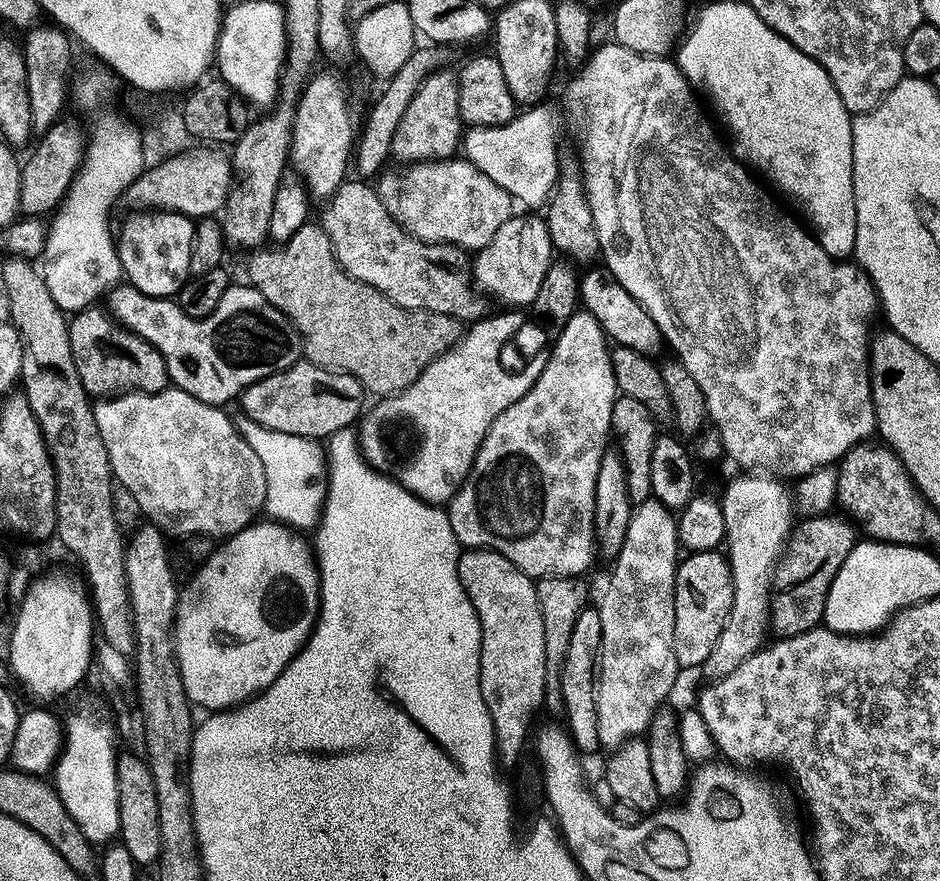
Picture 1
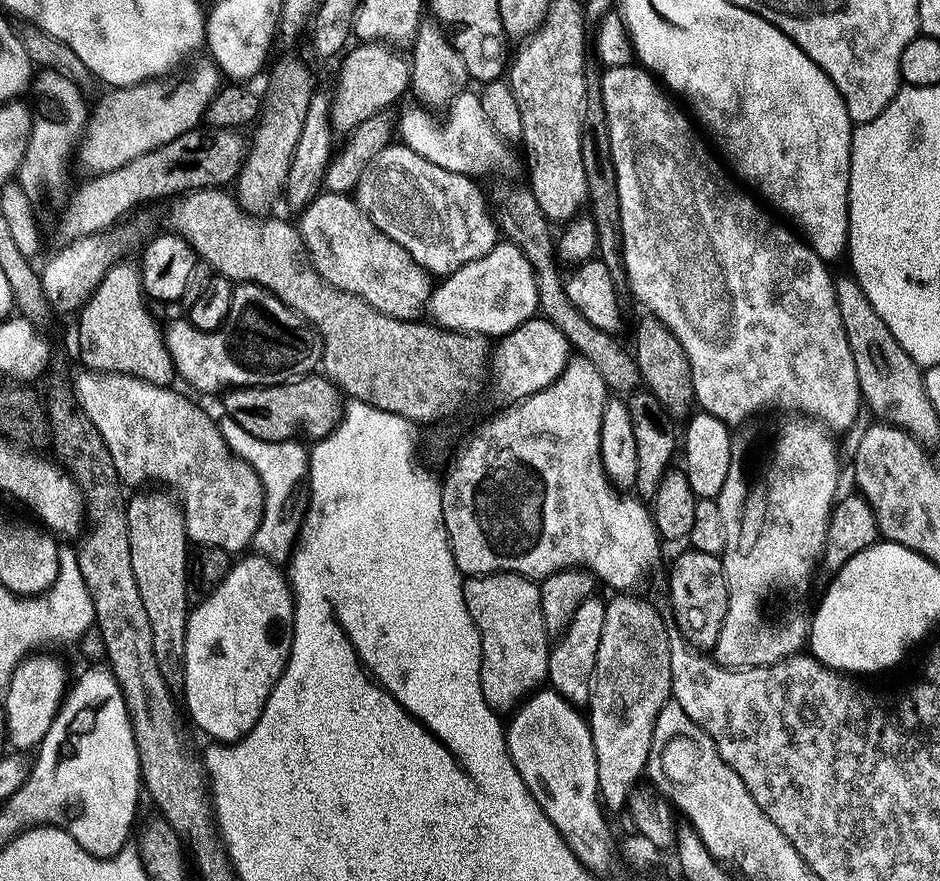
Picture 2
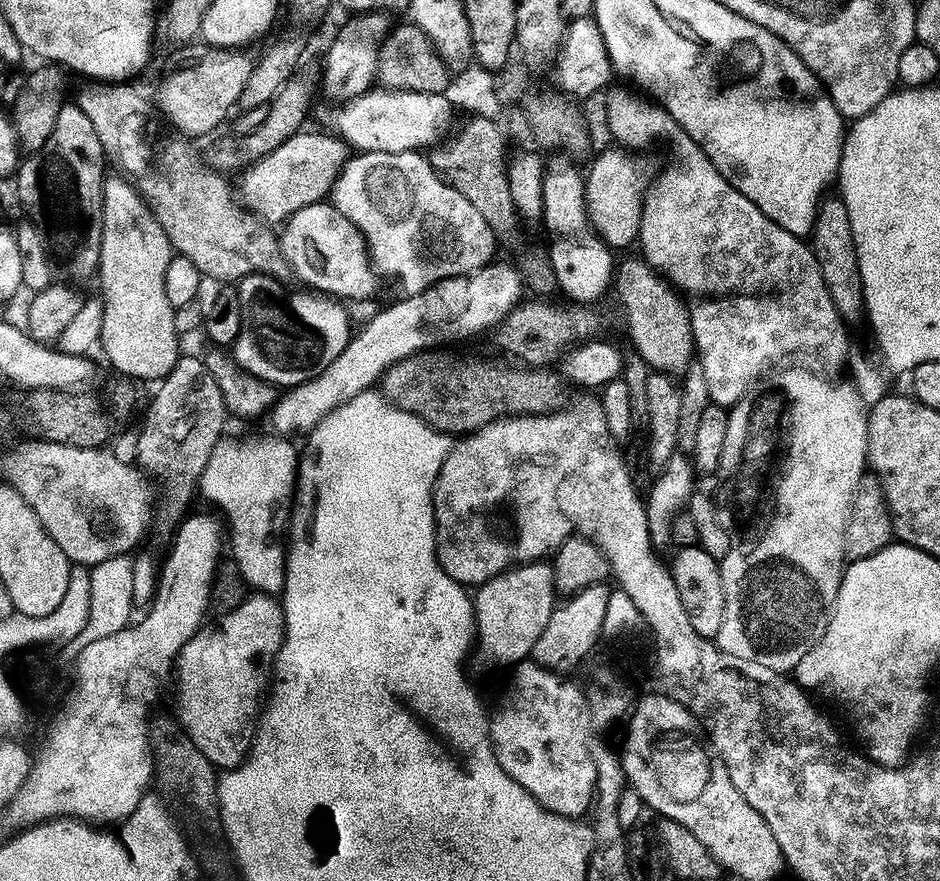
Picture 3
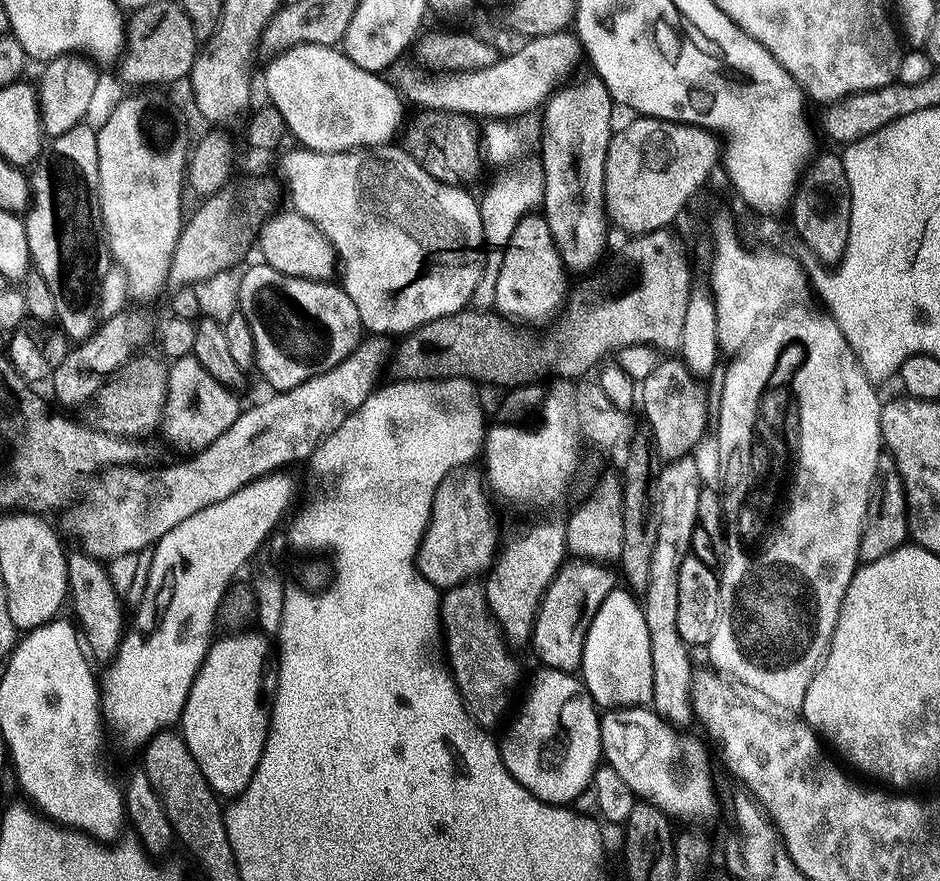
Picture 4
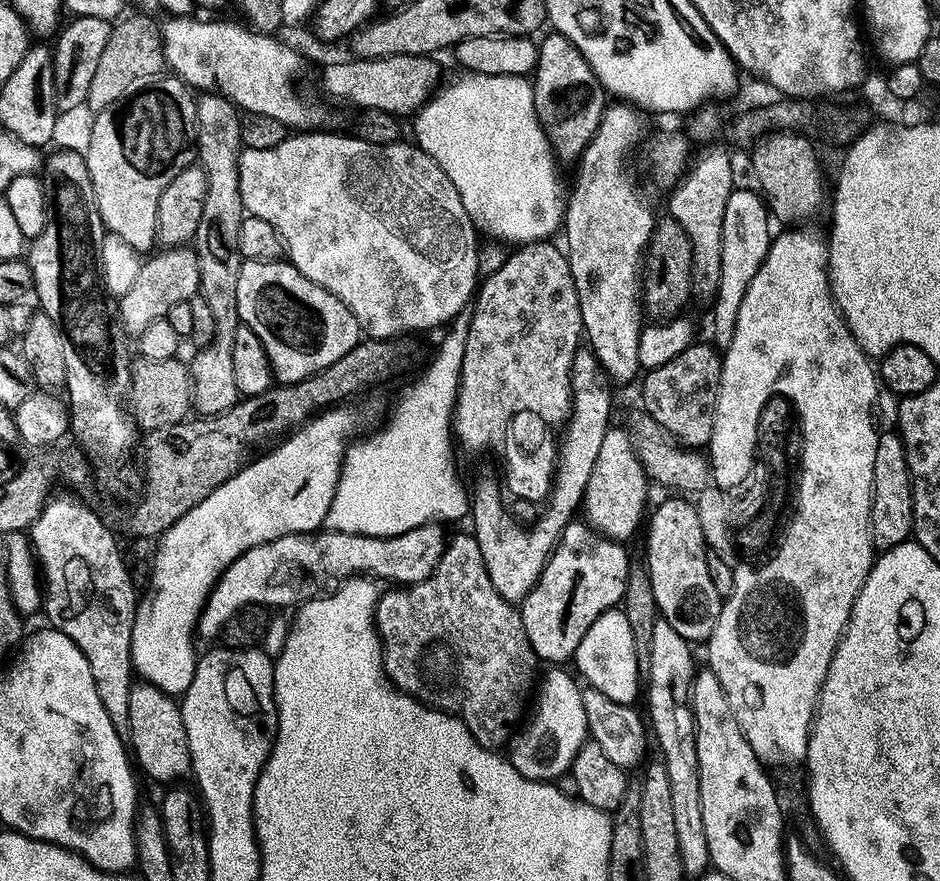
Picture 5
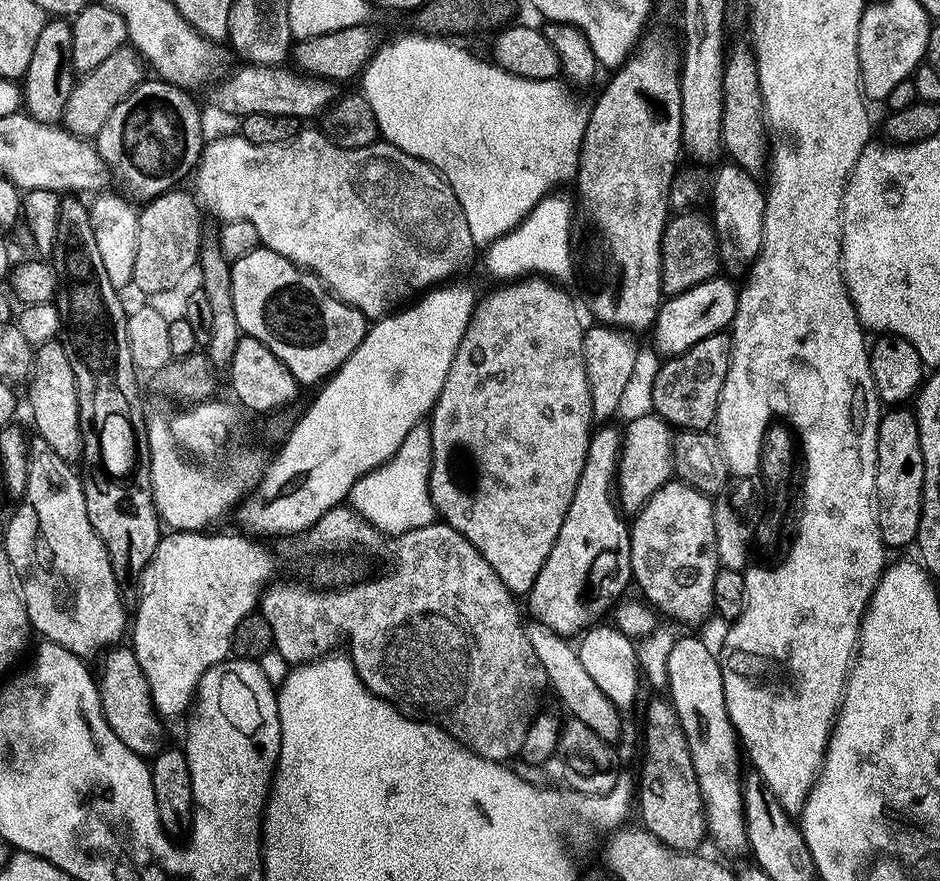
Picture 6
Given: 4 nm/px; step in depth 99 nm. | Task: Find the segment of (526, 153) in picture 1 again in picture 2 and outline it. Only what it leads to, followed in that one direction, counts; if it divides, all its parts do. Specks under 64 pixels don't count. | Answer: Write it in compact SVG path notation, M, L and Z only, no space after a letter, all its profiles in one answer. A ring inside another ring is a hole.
M465 90L448 103L443 113L444 120L435 120L433 113L423 106L408 108L398 116L399 139L414 154L434 162L434 166L442 166L442 170L463 172L466 176L481 178L495 168L508 168L512 164L512 152L509 145L490 126L490 118L486 118L486 110L482 110L482 102L474 91Z

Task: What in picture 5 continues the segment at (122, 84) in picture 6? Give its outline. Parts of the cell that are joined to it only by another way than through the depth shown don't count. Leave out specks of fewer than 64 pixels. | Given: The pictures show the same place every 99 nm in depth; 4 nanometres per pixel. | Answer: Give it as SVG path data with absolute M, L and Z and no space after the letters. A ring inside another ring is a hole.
M132 16L129 20L123 20L113 27L110 42L106 42L106 50L90 82L86 103L95 110L110 108L113 104L129 100L134 94L153 87L161 79L160 71L166 68L161 25L155 24L148 16Z

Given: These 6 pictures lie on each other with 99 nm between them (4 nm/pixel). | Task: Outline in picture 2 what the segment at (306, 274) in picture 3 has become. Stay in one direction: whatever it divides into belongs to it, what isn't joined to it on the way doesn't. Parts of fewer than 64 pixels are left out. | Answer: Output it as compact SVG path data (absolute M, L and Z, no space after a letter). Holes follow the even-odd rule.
M321 191L299 216L298 227L307 259L323 280L338 290L361 296L382 314L409 319L408 308L416 304L415 284L422 283L426 273L408 257L408 251L374 226L351 195Z

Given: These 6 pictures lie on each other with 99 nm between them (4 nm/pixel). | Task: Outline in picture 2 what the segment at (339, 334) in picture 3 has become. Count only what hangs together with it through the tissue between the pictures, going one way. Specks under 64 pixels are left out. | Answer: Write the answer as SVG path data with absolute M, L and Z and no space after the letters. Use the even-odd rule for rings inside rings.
M237 283L232 289L228 317L219 328L203 332L186 318L176 320L164 332L162 343L172 355L176 376L193 384L200 392L223 393L233 388L255 388L266 384L287 384L301 376L311 376L321 367L324 345L311 324L306 323L290 306L254 283Z

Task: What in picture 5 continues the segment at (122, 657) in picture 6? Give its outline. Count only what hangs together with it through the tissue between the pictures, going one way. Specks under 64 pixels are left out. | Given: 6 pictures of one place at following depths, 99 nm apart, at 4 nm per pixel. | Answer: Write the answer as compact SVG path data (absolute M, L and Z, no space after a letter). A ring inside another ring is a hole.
M136 682L129 690L130 748L137 767L150 778L170 784L191 773L189 739L179 703L153 684Z

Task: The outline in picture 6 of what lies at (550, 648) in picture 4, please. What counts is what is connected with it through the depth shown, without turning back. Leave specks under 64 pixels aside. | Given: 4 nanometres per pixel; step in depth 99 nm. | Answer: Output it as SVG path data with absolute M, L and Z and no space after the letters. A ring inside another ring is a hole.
M604 422L588 437L588 453L582 466L582 474L578 478L578 486L574 486L574 498L570 502L570 510L566 510L566 518L562 522L562 530L558 530L558 538L542 566L538 570L538 578L534 586L526 594L528 608L532 611L531 619L535 623L549 628L554 634L565 638L575 637L593 627L604 611L611 609L614 602L625 595L628 584L633 583L632 563L630 562L629 521L622 515L617 501L614 499L616 488L616 463L620 461L620 441L622 432L614 423Z

